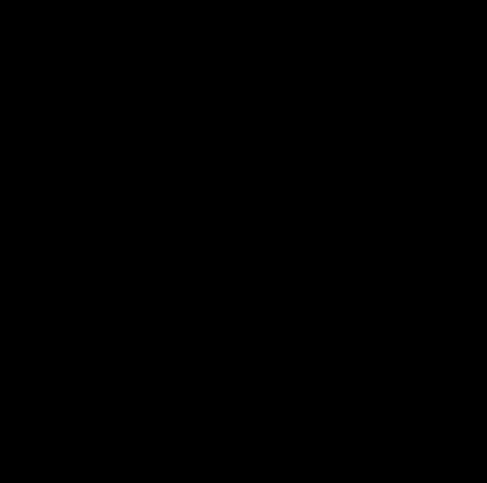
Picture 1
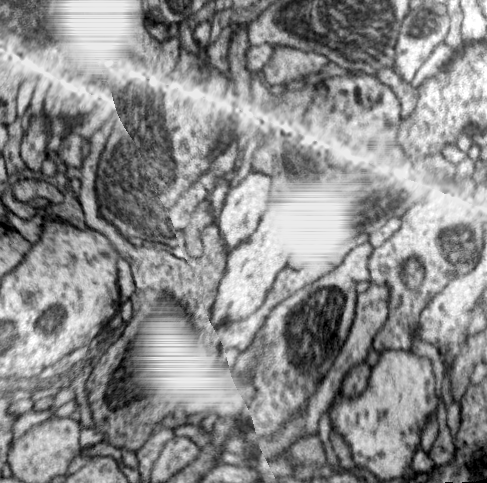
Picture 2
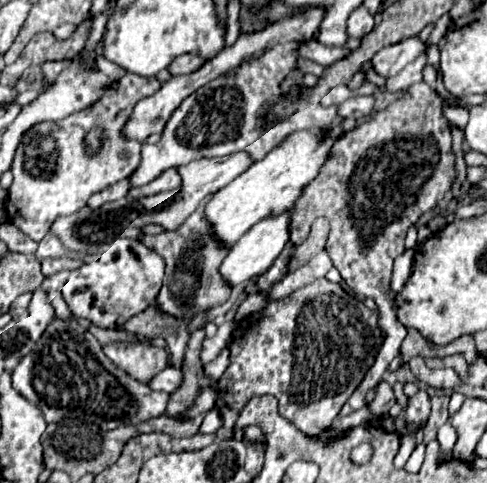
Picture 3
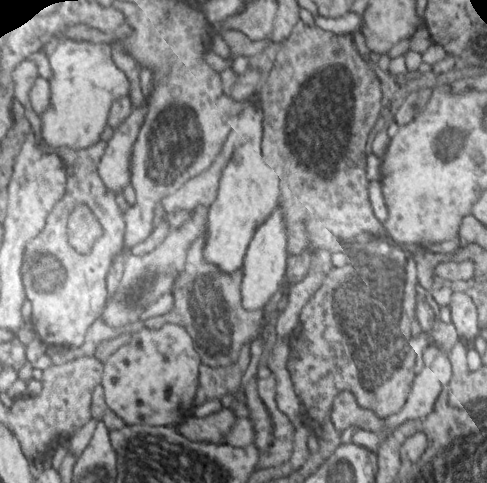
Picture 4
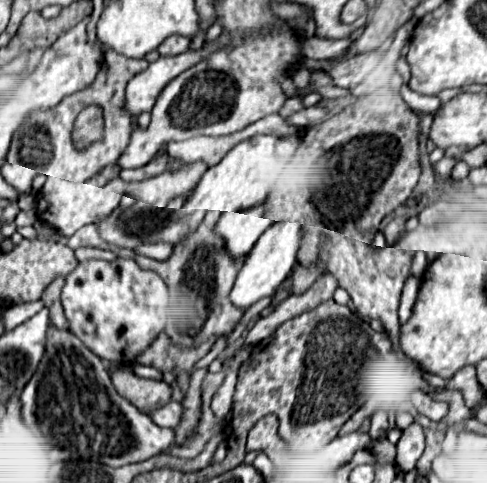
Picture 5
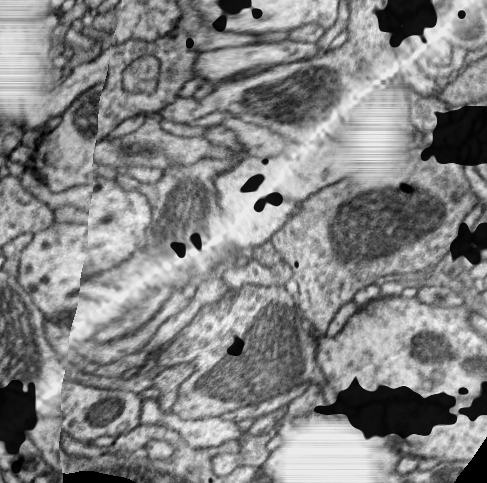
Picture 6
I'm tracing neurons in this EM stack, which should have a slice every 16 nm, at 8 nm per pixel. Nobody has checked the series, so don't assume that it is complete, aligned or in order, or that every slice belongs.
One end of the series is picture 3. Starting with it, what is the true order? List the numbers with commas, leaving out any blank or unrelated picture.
3, 2, 5, 4, 6

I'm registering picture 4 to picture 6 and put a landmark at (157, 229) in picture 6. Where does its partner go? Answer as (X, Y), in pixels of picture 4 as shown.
(200, 341)

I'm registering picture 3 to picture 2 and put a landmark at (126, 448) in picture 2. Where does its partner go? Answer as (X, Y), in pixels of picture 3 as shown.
(429, 89)

